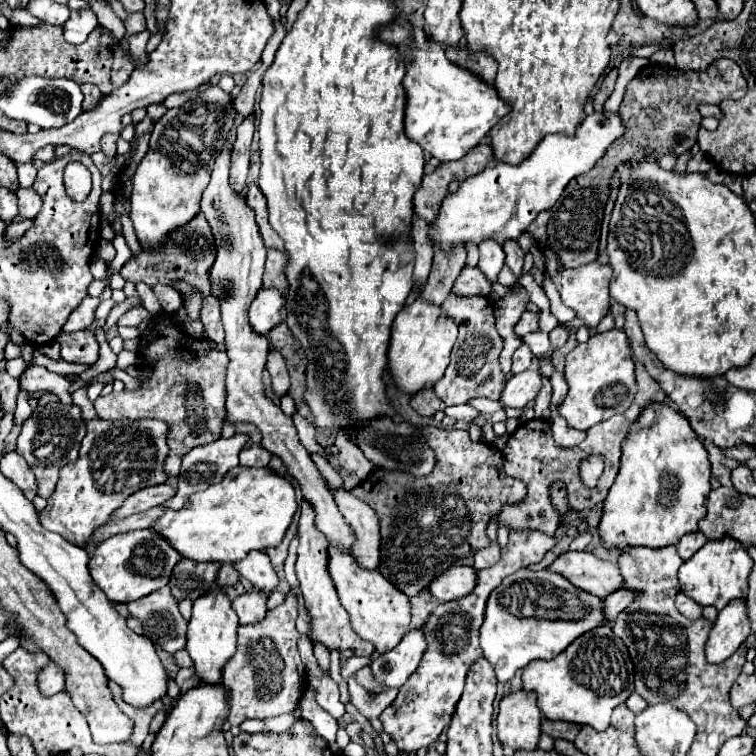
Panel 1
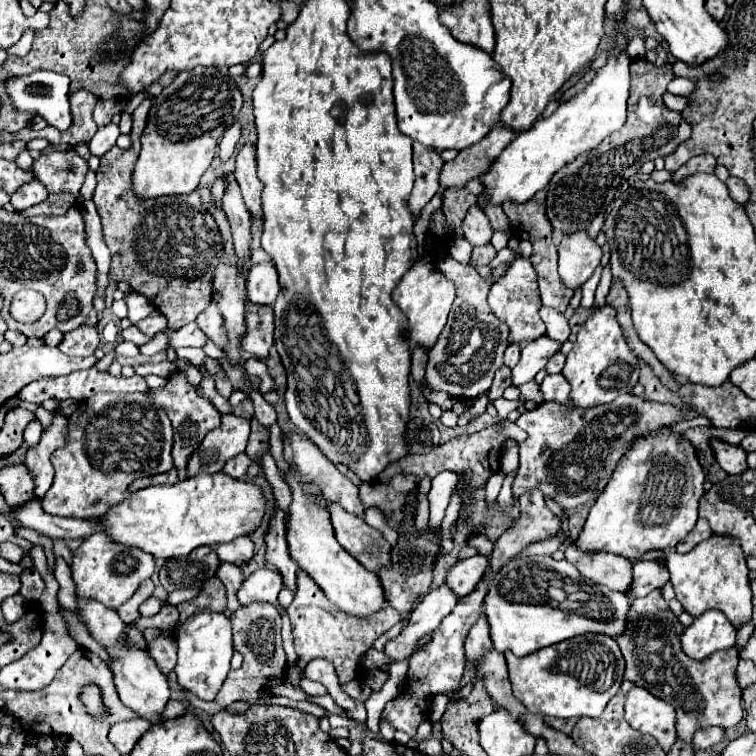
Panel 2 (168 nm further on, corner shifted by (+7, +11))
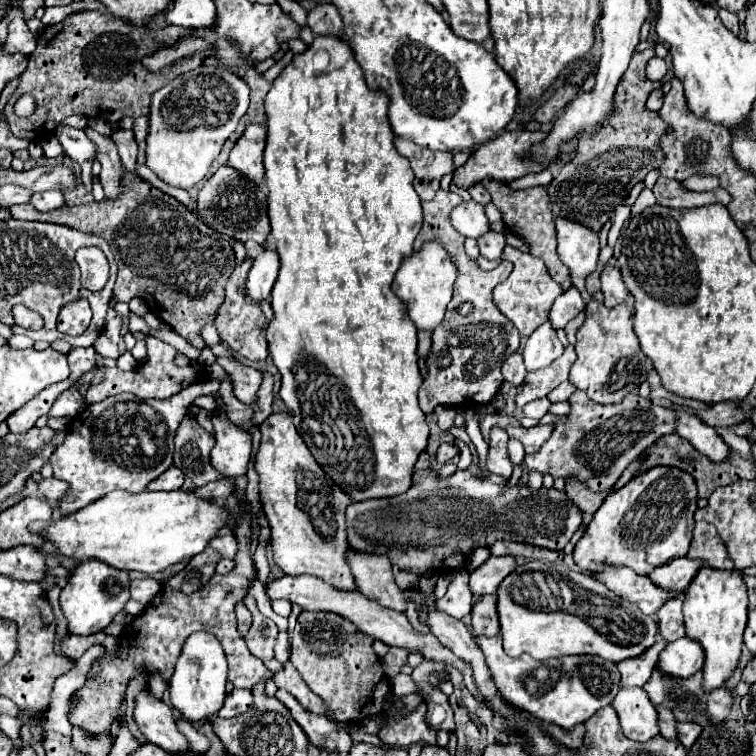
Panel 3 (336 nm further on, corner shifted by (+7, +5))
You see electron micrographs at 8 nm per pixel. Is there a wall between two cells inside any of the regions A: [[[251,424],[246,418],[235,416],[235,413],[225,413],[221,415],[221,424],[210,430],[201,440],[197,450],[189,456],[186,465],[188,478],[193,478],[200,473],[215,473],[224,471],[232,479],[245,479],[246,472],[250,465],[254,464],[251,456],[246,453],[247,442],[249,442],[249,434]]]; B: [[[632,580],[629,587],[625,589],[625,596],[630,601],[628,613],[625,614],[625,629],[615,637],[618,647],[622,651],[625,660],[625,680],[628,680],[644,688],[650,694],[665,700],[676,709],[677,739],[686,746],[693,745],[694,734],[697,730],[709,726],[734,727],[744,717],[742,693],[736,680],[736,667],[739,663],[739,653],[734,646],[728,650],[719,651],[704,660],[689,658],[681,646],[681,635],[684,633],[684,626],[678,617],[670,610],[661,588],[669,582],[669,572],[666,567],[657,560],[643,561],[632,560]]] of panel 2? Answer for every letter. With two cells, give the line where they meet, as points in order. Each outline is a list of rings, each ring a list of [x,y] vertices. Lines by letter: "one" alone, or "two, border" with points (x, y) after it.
A: two, border (245, 451), (241, 451), (233, 456), (223, 466), (223, 470)
B: two, border (660, 589), (653, 589), (644, 596), (634, 599), (631, 603)

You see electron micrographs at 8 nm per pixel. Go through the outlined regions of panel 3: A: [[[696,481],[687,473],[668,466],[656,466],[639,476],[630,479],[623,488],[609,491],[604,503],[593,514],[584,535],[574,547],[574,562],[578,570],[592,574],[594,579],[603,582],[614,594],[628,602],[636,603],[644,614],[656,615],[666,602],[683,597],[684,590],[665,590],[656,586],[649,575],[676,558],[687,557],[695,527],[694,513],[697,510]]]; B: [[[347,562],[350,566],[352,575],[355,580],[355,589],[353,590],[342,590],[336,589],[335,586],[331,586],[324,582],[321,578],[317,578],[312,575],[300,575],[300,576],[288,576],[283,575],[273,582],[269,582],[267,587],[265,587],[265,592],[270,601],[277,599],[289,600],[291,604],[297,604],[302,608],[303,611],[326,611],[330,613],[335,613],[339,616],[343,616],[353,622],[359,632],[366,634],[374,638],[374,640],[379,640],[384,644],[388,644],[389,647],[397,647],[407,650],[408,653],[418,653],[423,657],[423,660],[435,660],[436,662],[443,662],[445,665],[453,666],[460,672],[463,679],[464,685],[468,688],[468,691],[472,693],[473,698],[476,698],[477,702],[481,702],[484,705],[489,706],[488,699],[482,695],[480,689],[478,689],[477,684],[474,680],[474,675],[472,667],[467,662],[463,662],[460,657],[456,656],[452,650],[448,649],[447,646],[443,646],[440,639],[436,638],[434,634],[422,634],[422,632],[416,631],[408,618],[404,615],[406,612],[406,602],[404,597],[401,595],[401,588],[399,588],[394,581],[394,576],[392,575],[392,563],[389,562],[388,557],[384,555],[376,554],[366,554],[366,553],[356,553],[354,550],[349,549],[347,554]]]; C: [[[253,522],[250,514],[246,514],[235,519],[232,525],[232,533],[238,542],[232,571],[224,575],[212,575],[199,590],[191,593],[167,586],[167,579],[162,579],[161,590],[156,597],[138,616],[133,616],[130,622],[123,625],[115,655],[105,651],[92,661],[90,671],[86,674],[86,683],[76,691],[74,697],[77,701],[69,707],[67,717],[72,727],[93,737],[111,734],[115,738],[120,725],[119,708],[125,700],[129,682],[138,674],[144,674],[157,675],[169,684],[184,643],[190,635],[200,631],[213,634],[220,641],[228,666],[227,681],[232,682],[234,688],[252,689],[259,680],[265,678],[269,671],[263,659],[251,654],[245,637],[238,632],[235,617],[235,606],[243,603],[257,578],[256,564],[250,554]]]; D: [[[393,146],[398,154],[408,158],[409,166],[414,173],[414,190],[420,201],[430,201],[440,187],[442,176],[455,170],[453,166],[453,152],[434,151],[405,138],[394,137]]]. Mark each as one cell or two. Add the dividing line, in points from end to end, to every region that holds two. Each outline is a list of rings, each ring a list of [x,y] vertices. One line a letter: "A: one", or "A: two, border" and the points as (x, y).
A: two, border (592, 574), (598, 572), (603, 567), (623, 565), (631, 567), (637, 573), (648, 575)
B: two, border (355, 589), (357, 588), (382, 606), (403, 613)
C: one
D: one

